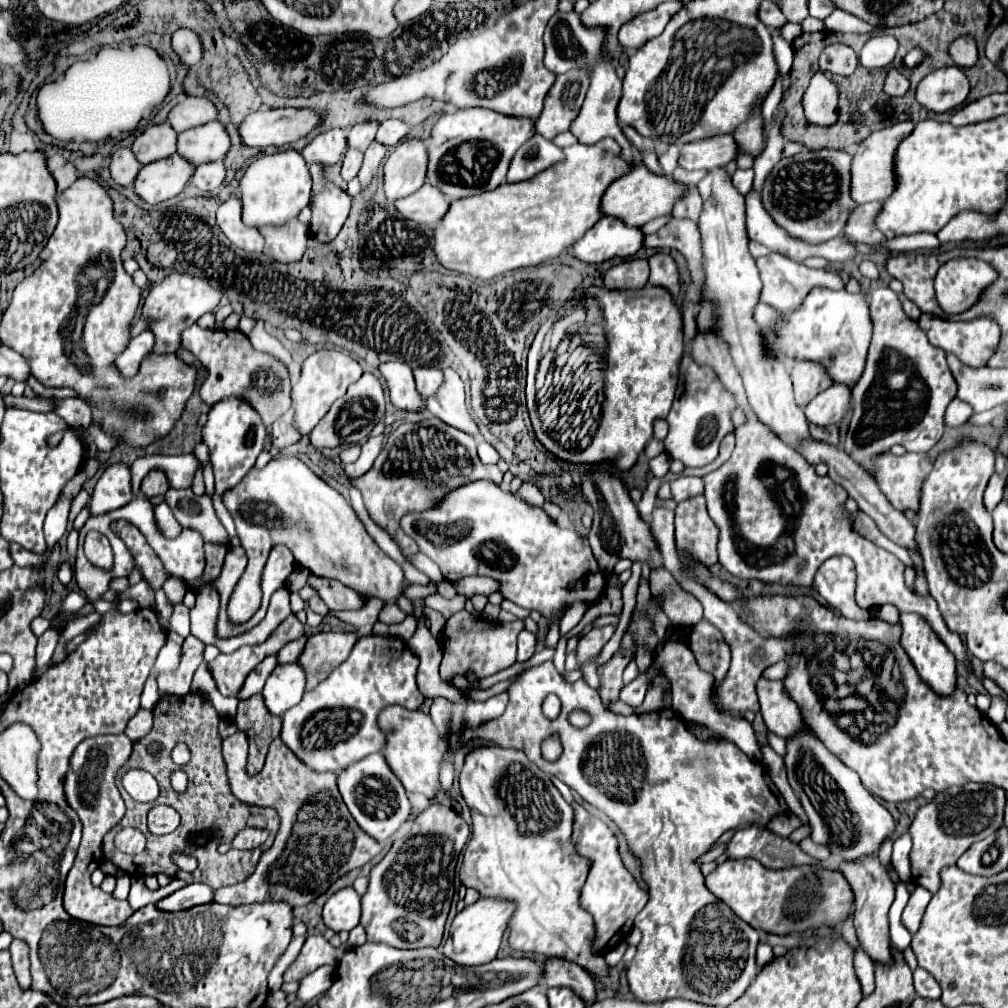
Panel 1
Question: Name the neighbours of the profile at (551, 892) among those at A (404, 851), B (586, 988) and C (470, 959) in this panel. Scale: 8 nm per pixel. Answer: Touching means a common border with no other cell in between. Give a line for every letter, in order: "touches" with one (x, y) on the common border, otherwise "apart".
A: touches (468, 838)
B: touches (569, 960)
C: touches (506, 901)

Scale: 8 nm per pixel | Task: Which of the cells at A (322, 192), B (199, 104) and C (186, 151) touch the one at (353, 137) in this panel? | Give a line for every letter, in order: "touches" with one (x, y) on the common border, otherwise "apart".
A: apart
B: apart
C: apart

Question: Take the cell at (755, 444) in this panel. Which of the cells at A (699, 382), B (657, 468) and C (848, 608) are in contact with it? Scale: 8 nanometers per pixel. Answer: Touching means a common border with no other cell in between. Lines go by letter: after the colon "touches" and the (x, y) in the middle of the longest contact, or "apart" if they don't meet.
A: touches (716, 377)
B: apart
C: touches (855, 581)

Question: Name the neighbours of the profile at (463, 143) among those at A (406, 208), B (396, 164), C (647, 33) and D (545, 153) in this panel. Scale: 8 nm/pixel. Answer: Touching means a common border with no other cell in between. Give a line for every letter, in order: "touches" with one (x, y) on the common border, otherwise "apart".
A: touches (439, 190)
B: touches (428, 161)
C: apart
D: touches (514, 154)

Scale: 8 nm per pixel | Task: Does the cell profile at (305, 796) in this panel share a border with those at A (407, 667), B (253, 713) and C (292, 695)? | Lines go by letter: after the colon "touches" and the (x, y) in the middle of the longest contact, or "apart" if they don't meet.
A: touches (304, 761)
B: touches (247, 753)
C: apart

